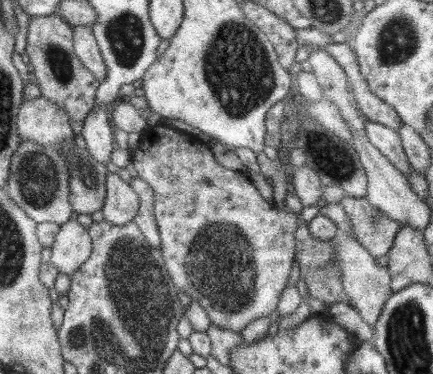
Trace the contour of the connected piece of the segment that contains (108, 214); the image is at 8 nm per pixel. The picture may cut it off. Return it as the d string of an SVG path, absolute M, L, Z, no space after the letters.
M116 173L106 176L106 197L101 212L107 222L121 226L131 222L138 213L140 200L132 186Z

